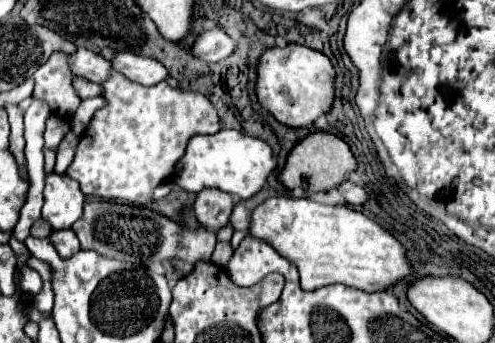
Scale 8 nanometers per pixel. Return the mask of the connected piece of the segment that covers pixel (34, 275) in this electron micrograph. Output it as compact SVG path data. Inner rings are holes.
M18 268L22 274L20 274L20 284L22 284L22 290L28 290L32 294L38 294L42 290L42 278L36 270L32 268Z

